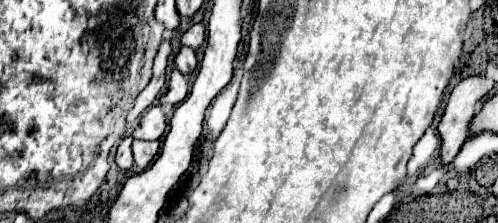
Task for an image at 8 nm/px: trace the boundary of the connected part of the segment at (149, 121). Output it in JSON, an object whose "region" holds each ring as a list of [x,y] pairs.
{"region":[[[160,105],[156,107],[150,107],[142,119],[140,119],[140,125],[134,129],[134,139],[142,139],[142,141],[156,141],[164,135],[166,131],[166,117],[160,109]]]}

